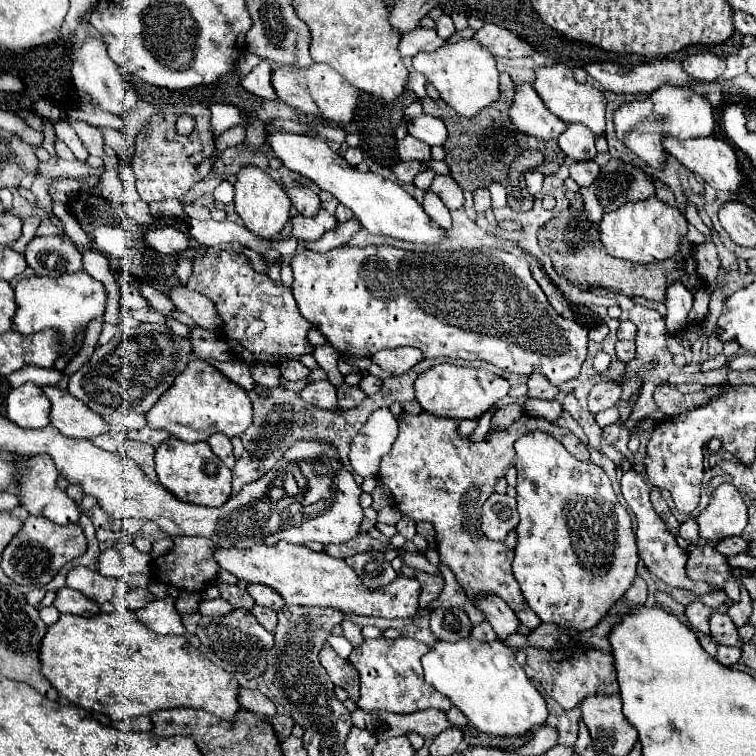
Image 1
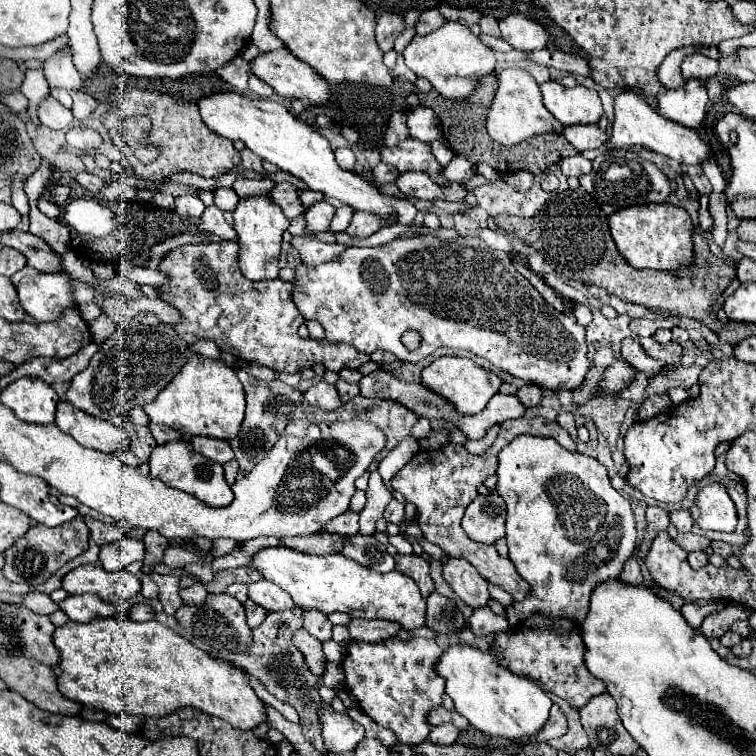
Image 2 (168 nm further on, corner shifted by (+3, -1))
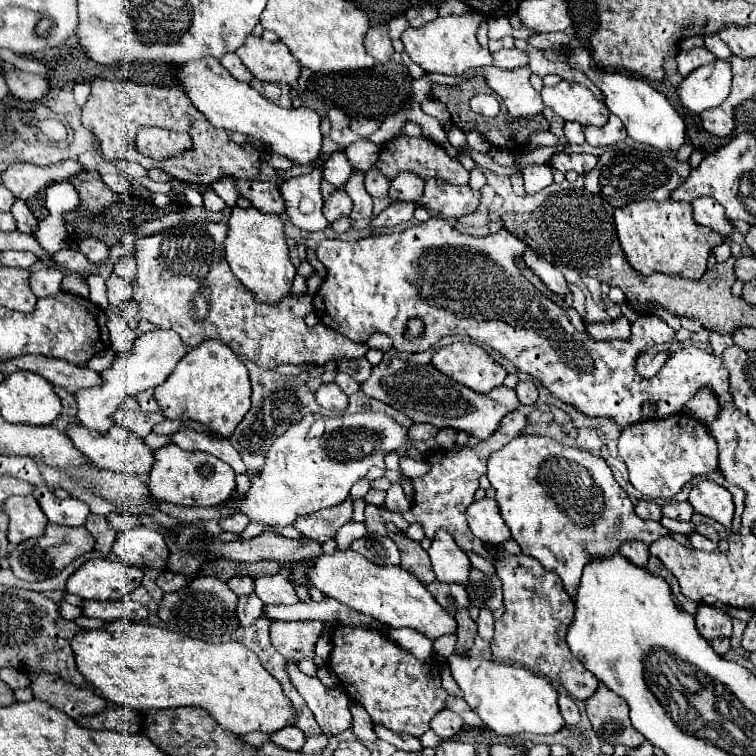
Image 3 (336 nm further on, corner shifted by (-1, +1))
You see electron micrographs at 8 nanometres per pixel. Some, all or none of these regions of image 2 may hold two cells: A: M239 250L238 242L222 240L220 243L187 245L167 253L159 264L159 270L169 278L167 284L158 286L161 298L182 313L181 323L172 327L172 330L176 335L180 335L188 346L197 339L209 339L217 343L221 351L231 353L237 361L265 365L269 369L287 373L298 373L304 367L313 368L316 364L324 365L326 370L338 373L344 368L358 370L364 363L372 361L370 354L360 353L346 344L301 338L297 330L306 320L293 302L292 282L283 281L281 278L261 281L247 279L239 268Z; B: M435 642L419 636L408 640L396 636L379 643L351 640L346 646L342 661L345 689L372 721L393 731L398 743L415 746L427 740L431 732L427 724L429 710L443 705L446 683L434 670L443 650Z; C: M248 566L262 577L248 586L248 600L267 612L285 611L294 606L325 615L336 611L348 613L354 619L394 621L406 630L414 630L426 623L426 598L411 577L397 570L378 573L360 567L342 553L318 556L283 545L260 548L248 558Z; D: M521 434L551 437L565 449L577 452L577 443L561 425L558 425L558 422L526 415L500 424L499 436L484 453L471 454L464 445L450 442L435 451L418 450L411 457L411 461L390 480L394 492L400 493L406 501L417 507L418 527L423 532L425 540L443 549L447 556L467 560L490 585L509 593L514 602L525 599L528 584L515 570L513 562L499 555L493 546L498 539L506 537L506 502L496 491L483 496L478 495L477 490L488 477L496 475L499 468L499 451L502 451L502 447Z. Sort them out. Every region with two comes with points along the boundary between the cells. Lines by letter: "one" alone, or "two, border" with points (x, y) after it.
A: one
B: one
C: two, border (262, 579), (264, 578), (278, 585), (290, 597), (294, 605)
D: two, border (478, 496), (466, 507), (460, 521), (460, 526), (474, 540), (492, 544)

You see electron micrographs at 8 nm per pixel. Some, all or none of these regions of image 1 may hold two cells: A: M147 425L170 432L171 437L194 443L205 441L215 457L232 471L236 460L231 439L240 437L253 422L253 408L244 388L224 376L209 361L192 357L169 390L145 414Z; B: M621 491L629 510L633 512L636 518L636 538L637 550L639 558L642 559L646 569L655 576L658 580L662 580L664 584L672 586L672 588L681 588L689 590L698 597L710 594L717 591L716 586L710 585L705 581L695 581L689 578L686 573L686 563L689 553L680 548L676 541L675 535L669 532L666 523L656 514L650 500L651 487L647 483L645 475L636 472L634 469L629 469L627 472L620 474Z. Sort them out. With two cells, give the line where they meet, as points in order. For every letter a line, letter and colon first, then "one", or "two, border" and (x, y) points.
A: two, border (231, 438), (224, 433), (215, 432), (204, 440)
B: one

